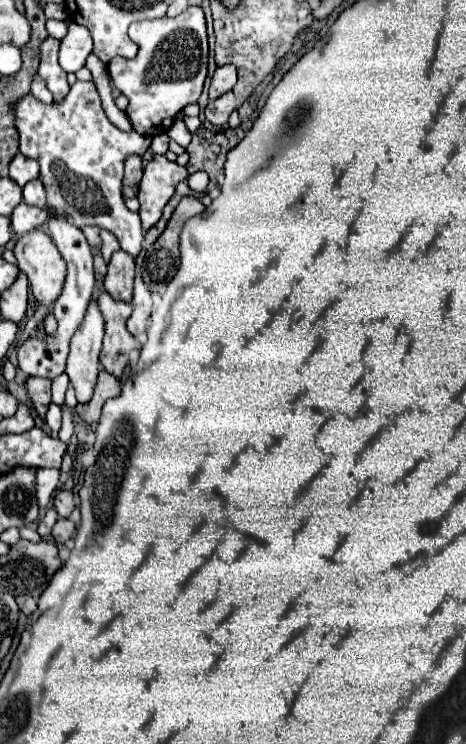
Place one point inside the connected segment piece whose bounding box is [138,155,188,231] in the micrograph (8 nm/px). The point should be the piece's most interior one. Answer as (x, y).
(161, 176)

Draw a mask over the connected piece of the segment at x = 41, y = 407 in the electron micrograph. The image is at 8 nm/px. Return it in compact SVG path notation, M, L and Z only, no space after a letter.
M28 377L26 379L26 393L28 393L38 417L44 419L48 405L50 405L50 381L42 379L42 377Z

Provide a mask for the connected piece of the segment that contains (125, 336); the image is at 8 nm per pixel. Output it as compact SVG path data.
M104 291L98 297L98 305L106 319L106 335L100 361L108 373L120 377L124 367L128 365L128 353L140 347L138 341L126 329L126 319L132 313L132 303L116 301L110 297L108 291Z

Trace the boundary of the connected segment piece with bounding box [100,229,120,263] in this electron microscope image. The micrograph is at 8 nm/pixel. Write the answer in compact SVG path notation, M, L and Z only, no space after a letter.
M102 229L100 232L100 237L102 239L102 246L100 247L100 251L102 251L102 255L104 255L104 259L106 259L106 263L108 263L108 259L110 259L110 255L114 253L114 251L118 251L120 249L120 245L118 245L118 241L116 241L116 237L110 233L110 231Z

